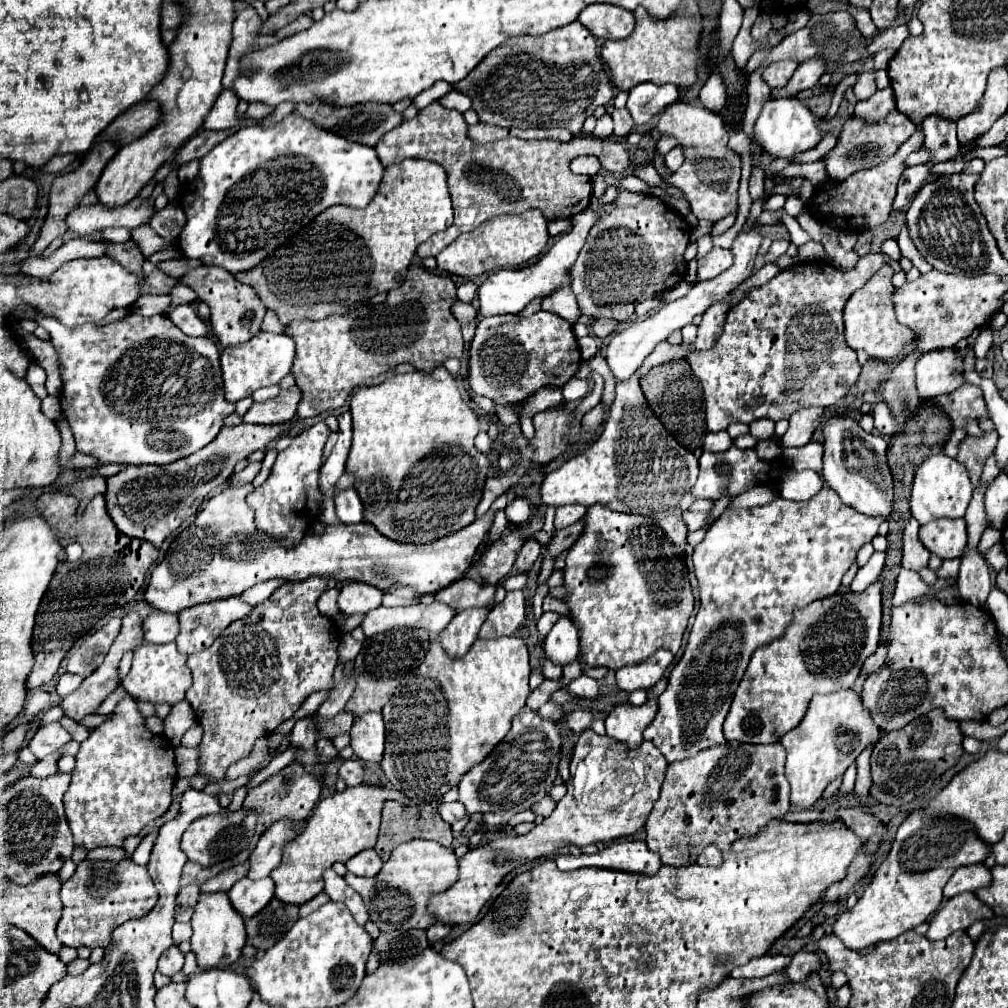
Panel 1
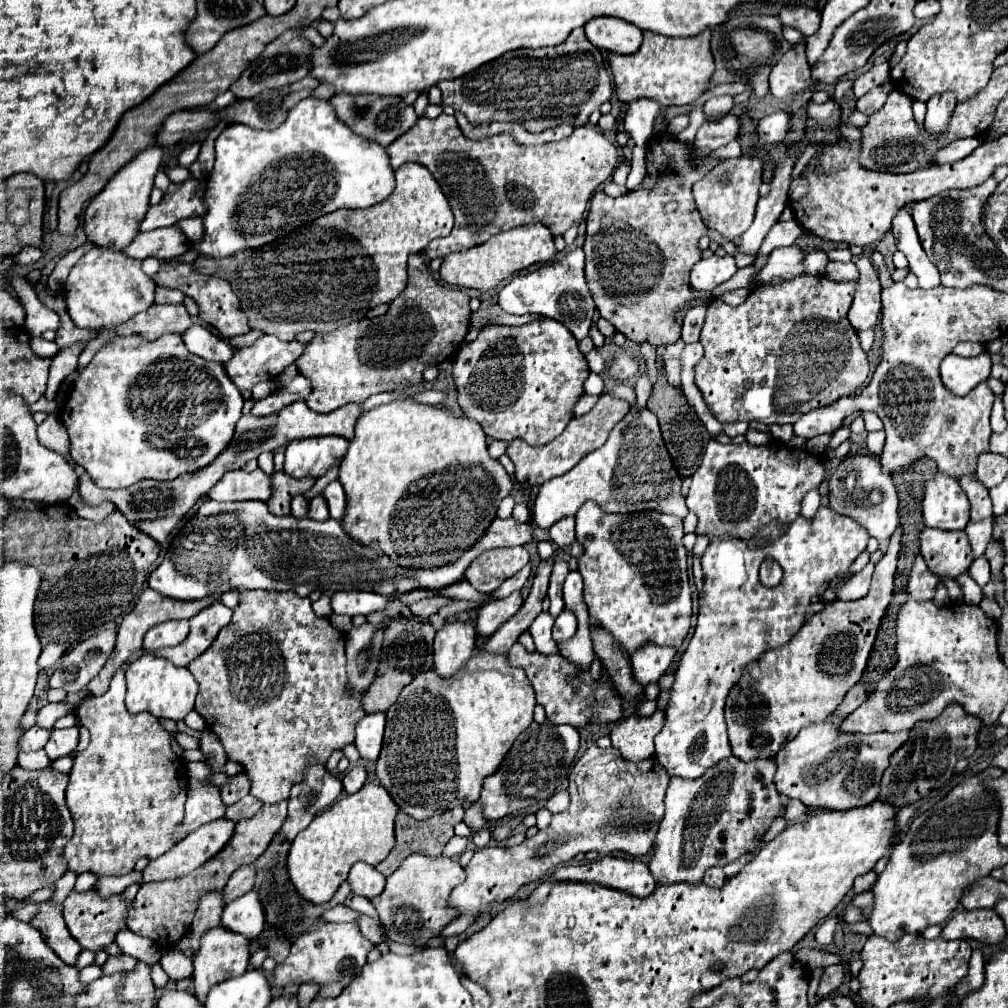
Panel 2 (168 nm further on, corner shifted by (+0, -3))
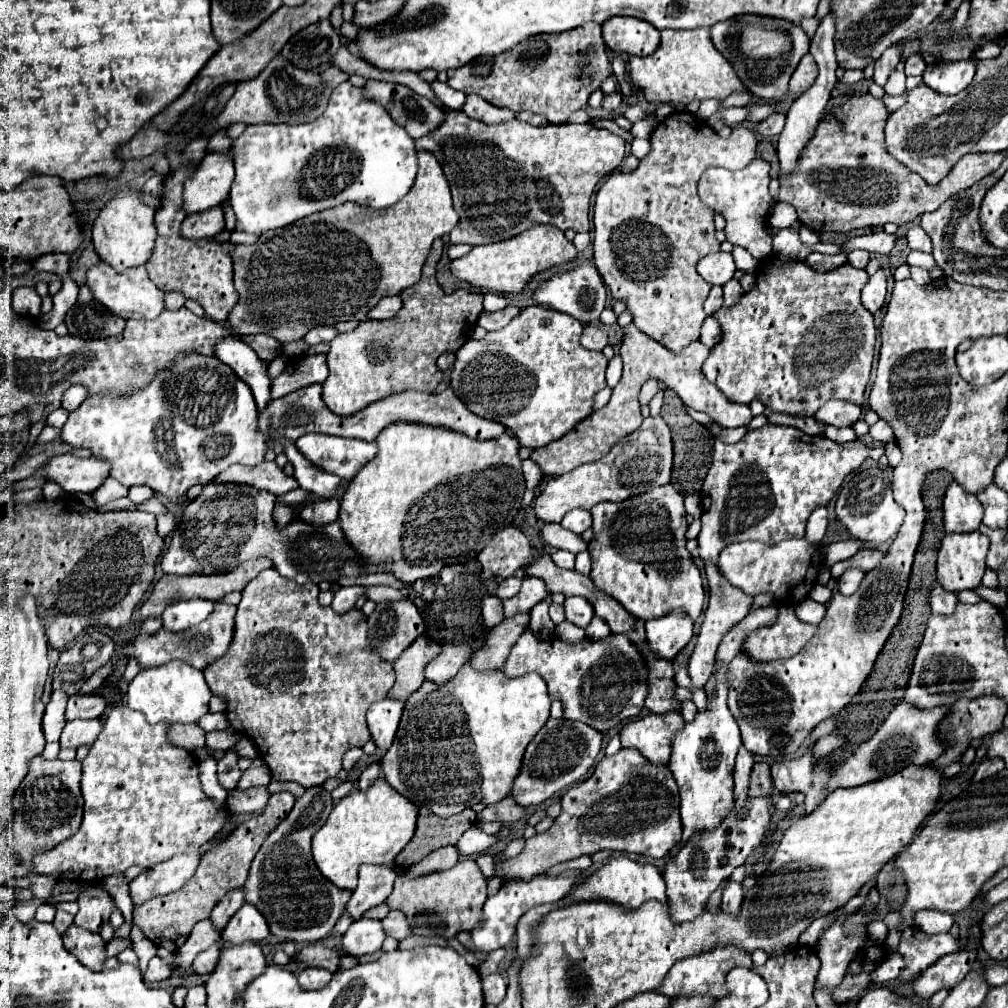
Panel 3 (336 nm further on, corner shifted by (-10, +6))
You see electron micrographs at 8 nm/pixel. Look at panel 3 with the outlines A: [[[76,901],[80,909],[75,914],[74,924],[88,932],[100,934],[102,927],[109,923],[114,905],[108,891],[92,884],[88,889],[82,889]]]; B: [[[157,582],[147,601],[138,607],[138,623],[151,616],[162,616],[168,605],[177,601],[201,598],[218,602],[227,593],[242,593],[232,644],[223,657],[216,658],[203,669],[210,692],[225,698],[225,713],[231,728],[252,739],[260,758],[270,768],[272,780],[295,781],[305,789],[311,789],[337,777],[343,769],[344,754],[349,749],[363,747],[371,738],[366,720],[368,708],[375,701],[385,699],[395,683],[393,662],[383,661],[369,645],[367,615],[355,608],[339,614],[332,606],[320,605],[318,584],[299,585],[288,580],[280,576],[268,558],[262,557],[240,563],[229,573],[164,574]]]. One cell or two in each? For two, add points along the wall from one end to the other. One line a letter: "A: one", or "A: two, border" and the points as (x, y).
A: one
B: two, border (271, 566), (262, 570), (240, 591)

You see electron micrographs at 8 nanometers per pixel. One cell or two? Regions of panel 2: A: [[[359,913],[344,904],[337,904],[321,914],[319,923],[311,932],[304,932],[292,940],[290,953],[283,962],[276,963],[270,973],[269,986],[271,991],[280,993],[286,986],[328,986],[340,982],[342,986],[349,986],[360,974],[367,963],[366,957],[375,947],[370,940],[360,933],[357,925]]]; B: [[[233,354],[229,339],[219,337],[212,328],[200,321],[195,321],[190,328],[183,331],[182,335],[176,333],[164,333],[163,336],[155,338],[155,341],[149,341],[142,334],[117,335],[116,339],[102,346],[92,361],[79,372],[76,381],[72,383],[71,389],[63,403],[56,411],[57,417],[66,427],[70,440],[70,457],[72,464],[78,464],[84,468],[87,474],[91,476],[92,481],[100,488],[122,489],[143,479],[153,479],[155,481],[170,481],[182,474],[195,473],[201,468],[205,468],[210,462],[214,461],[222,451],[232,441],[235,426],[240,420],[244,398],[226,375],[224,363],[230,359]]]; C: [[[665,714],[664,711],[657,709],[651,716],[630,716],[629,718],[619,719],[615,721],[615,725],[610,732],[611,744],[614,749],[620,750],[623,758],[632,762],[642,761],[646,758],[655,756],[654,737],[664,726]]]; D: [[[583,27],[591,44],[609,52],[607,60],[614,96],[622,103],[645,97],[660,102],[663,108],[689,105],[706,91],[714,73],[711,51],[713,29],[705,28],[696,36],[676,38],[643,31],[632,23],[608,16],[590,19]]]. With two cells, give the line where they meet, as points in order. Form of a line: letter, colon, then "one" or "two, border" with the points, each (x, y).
A: two, border (319, 921), (338, 921), (356, 922)
B: two, border (182, 335), (183, 344), (192, 353), (219, 361), (223, 365)
C: one
D: two, border (643, 31), (639, 48), (634, 53), (609, 52)

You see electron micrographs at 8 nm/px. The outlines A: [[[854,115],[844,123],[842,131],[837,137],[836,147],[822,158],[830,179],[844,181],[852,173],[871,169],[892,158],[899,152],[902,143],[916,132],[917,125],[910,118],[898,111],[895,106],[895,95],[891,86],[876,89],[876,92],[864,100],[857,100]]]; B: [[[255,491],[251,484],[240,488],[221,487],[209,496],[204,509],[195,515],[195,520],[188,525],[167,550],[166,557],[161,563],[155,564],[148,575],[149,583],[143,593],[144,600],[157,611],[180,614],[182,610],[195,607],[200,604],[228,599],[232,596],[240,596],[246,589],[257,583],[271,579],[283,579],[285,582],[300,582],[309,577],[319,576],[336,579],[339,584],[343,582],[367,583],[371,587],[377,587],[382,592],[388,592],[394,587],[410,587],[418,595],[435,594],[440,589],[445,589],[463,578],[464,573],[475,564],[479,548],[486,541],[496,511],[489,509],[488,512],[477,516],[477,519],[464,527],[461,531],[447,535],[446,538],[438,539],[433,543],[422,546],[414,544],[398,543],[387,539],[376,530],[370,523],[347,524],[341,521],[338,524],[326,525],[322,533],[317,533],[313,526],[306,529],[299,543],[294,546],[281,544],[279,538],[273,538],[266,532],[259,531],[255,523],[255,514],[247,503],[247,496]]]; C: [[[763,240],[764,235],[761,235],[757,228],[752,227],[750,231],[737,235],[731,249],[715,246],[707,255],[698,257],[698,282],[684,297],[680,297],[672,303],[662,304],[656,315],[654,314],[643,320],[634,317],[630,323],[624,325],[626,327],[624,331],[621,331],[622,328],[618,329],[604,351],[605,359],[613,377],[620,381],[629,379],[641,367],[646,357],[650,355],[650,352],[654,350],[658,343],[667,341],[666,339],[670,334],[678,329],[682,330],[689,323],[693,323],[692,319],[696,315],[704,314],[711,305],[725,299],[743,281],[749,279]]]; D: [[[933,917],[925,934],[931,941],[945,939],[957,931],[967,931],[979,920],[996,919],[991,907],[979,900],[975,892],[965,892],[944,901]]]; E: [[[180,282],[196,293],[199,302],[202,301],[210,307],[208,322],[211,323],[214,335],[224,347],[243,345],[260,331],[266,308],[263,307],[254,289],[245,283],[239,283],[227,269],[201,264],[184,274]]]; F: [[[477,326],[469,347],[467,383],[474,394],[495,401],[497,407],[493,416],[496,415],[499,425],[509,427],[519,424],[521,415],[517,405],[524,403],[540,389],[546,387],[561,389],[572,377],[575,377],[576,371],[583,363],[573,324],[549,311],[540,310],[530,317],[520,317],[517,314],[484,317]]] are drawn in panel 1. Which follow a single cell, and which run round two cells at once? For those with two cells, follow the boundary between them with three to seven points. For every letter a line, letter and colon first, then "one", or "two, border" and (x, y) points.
A: two, border (895, 106), (883, 119), (876, 122), (867, 121), (854, 114)
B: one
C: two, border (728, 250), (733, 257), (730, 266), (712, 278), (698, 282)
D: one
E: one
F: one

